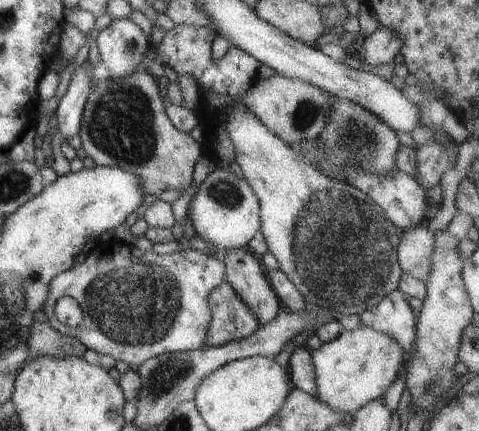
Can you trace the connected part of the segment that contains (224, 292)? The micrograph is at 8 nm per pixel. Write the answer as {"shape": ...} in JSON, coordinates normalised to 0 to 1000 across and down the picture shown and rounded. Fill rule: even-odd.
{"shape":[[[463,654],[434,691],[443,747],[430,780],[432,803],[457,803],[524,780],[543,759],[534,729],[514,710],[497,677],[474,654]]]}

